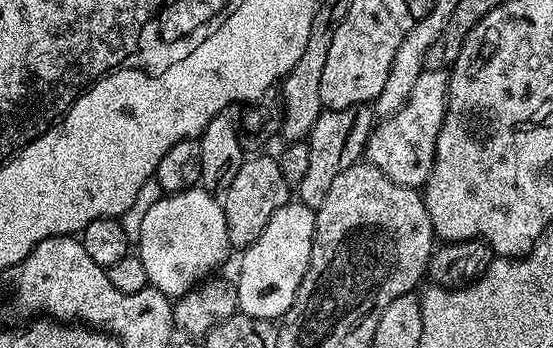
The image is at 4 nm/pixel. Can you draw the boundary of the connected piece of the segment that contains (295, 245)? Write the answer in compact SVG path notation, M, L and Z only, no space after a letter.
M290 201L282 205L270 216L266 229L258 236L254 245L243 248L240 259L240 276L235 276L234 282L237 289L237 301L239 310L250 317L259 319L279 320L290 309L294 297L298 293L298 285L302 285L302 277L306 277L310 261L310 249L314 241L314 225L316 224L316 213L311 207L299 201Z

